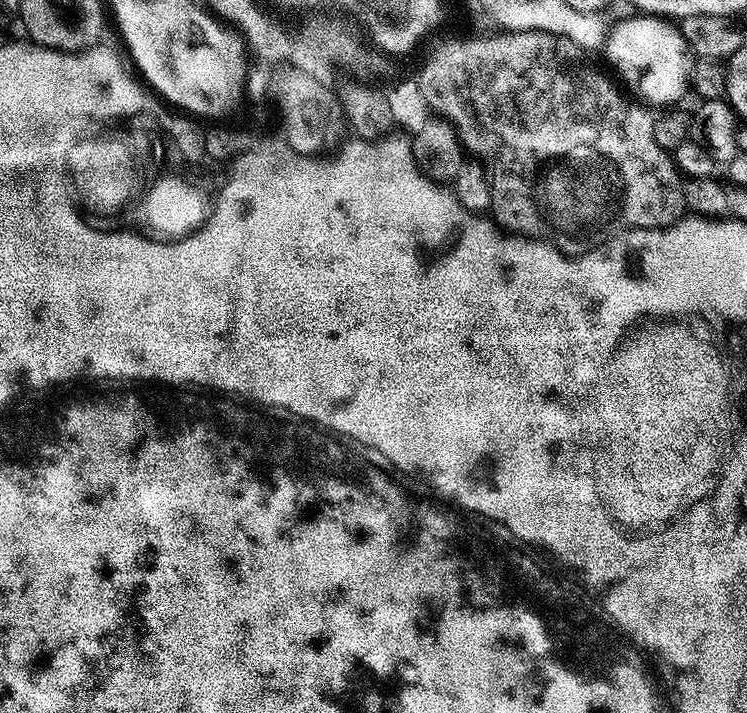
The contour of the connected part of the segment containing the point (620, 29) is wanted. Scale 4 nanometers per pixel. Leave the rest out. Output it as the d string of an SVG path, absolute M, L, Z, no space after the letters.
M651 14L632 15L636 16L618 21L609 32L607 29L602 52L612 63L611 71L617 77L624 76L625 82L637 92L635 95L645 105L678 103L684 91L689 91L694 67L694 57L683 33L671 19Z

